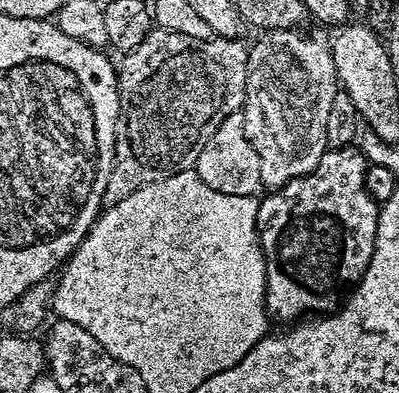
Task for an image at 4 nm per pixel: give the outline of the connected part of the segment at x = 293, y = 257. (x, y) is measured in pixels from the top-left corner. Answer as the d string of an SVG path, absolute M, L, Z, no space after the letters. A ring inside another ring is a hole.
M350 146L348 148L329 148L323 158L319 158L319 166L315 166L315 170L311 170L305 176L301 176L297 180L291 180L285 185L284 195L289 195L289 204L285 204L273 216L273 221L269 225L262 227L259 232L259 243L262 252L265 253L265 310L266 313L285 311L289 316L301 316L305 312L305 308L309 312L313 312L317 308L317 296L321 296L321 300L325 304L329 304L337 296L340 288L356 285L357 281L365 275L367 266L373 257L373 247L375 246L375 234L377 233L377 213L379 204L371 195L370 189L365 182L365 166L367 167L367 159L364 151L360 147Z

